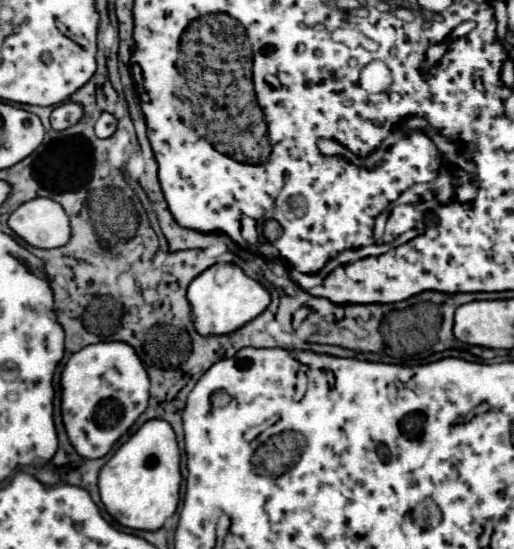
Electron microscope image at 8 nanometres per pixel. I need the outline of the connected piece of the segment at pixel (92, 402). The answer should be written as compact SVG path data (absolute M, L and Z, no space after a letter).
M96 343L74 353L62 371L62 419L74 449L86 459L104 457L146 411L148 373L128 343Z

